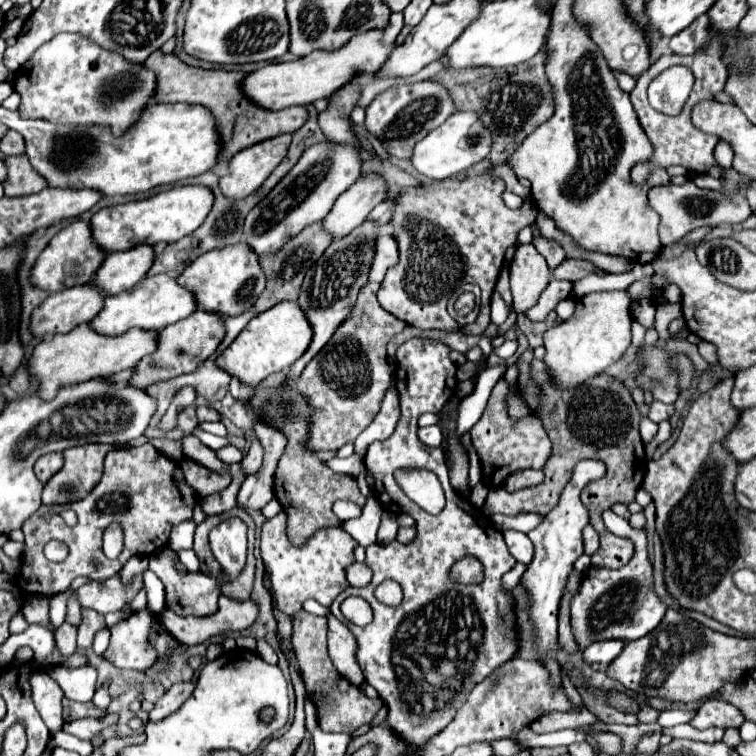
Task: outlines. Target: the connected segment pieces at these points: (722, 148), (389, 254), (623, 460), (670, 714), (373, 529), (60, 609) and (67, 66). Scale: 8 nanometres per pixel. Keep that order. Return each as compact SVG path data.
M719 141L714 149L714 157L721 168L728 169L732 166L734 153L726 142Z
M389 226L379 228L375 238L375 256L369 270L369 282L381 282L387 268L397 262L397 256L399 254L397 254L395 240L391 238L391 228Z
M541 360L531 362L531 376L539 388L539 408L533 414L541 420L543 428L547 430L547 434L553 442L553 452L543 466L545 480L537 486L523 488L517 492L495 492L495 496L487 496L483 510L487 514L501 512L507 516L517 516L523 512L547 514L557 506L559 496L571 478L575 462L579 462L579 458L603 458L607 462L607 476L603 480L601 506L587 508L591 526L601 536L601 546L591 556L591 566L619 568L627 560L631 560L633 542L629 538L611 534L605 528L601 514L603 514L603 510L611 508L613 504L633 502L637 490L643 484L643 476L645 476L645 464L647 464L645 462L645 446L639 436L641 414L639 414L637 406L633 404L631 392L623 382L609 378L605 374L593 378L591 382L587 382L583 386L577 386L575 390L559 392L551 386L551 382L547 382L547 372L545 372L545 366Z
M667 710L667 712L661 712L661 714L659 714L657 724L659 724L659 726L665 730L665 728L671 728L671 726L677 726L677 724L685 724L685 722L689 722L693 716L695 716L695 712Z
M375 496L368 497L362 512L363 514L359 518L351 518L351 520L343 522L341 528L347 534L351 534L361 546L369 546L377 540L375 534L377 534L377 528L381 522L382 505Z
M69 588L69 590L65 590L63 594L57 594L50 597L49 616L54 630L57 630L57 628L65 621L67 601L71 594L73 594L73 590Z
M59 34L47 46L41 46L17 72L13 88L21 94L19 112L29 118L51 118L69 124L109 124L115 134L123 134L135 118L139 118L139 110L151 102L151 94L155 92L155 76L143 68L143 64L125 62L119 54L111 54L95 46L95 42L87 42L87 38L79 38L79 34Z

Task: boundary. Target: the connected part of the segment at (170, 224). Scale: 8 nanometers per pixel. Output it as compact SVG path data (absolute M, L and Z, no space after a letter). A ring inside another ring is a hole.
M175 186L167 192L159 192L147 200L135 200L111 208L103 208L89 220L91 236L95 244L111 254L123 252L139 244L159 244L159 242L177 242L193 234L203 220L207 218L213 204L213 194L205 186Z

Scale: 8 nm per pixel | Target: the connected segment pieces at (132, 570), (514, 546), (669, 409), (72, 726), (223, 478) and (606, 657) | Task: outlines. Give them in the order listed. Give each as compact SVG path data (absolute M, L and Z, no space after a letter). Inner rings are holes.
M131 556L131 560L123 564L123 570L119 572L119 576L123 582L131 582L133 576L143 574L145 570L147 570L147 558L145 556Z
M507 530L503 532L503 537L509 552L513 554L513 558L521 564L529 564L533 558L533 550L531 550L531 542L523 532L517 530Z
M653 402L651 408L649 408L649 420L653 420L655 424L663 422L663 420L669 420L675 412L675 406L673 404L663 404L663 402Z
M107 714L107 718L101 720L101 722L97 722L97 719L93 718L84 718L73 722L67 722L65 726L63 726L63 732L73 734L73 736L77 738L91 740L93 736L97 735L97 732L102 732L107 726L115 724L117 718L119 718L117 714Z
M189 458L183 460L181 470L183 470L183 474L185 474L187 484L189 484L199 496L209 496L209 494L213 494L213 490L223 490L223 488L227 488L229 482L231 482L231 476L229 476L229 474L211 472L211 470L199 466L197 462L191 462Z
M595 642L587 650L583 650L583 662L595 664L597 660L603 660L603 664L609 664L623 648L625 642Z

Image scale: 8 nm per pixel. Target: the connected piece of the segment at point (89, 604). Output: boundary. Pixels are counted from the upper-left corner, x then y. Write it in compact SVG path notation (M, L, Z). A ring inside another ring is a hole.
M113 576L103 584L91 582L91 584L81 586L77 590L77 600L83 608L91 608L101 614L119 612L121 604L125 604L125 600L131 600L139 592L141 586L143 586L143 576L137 576L127 590L121 586L119 578Z

